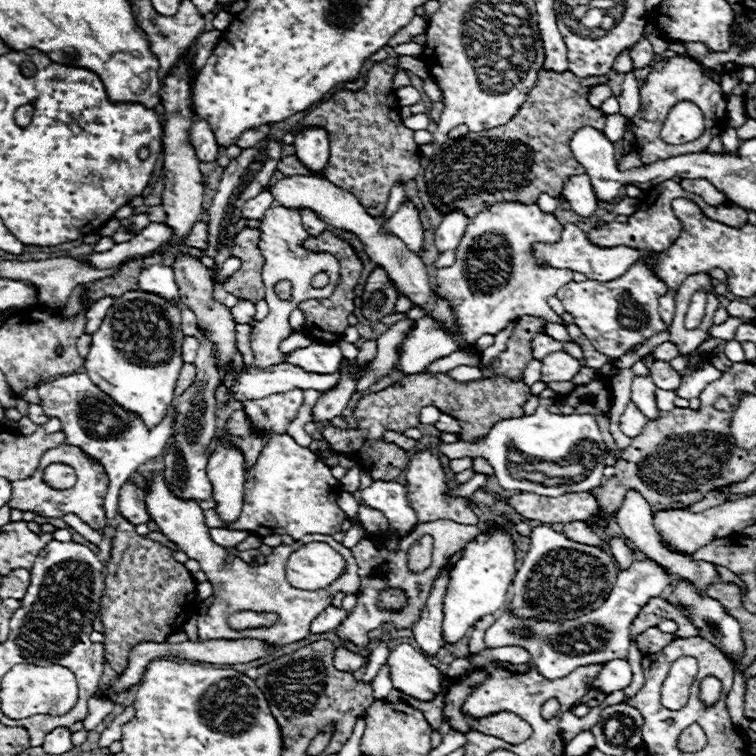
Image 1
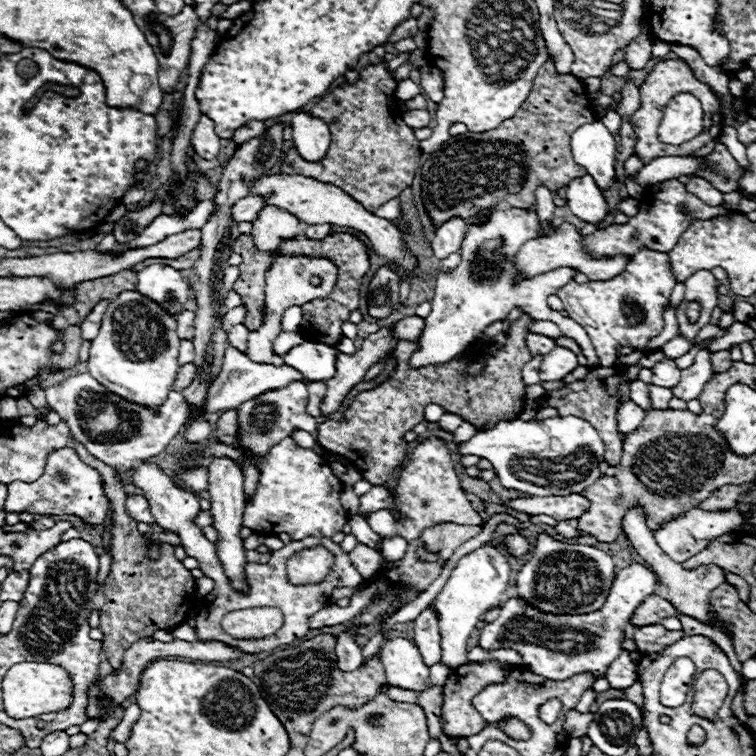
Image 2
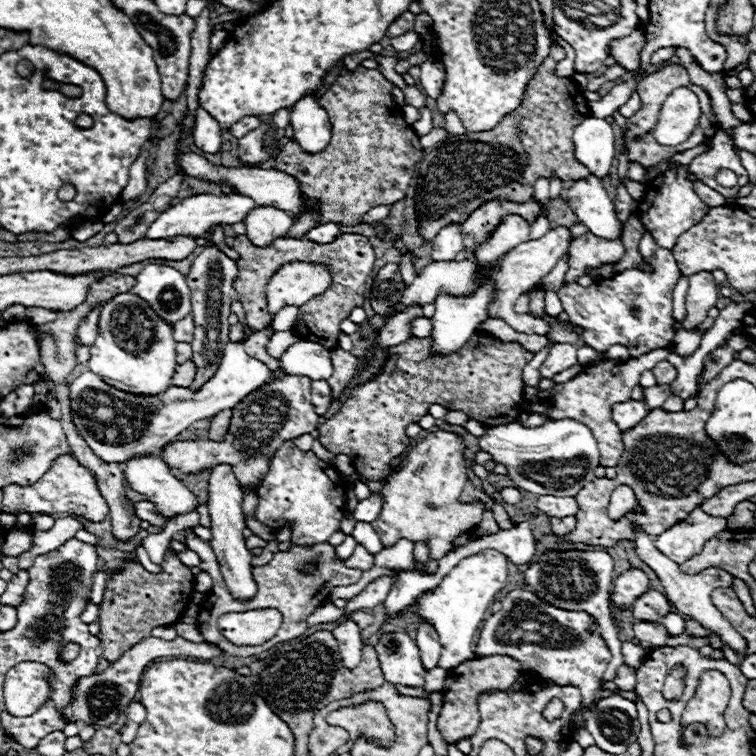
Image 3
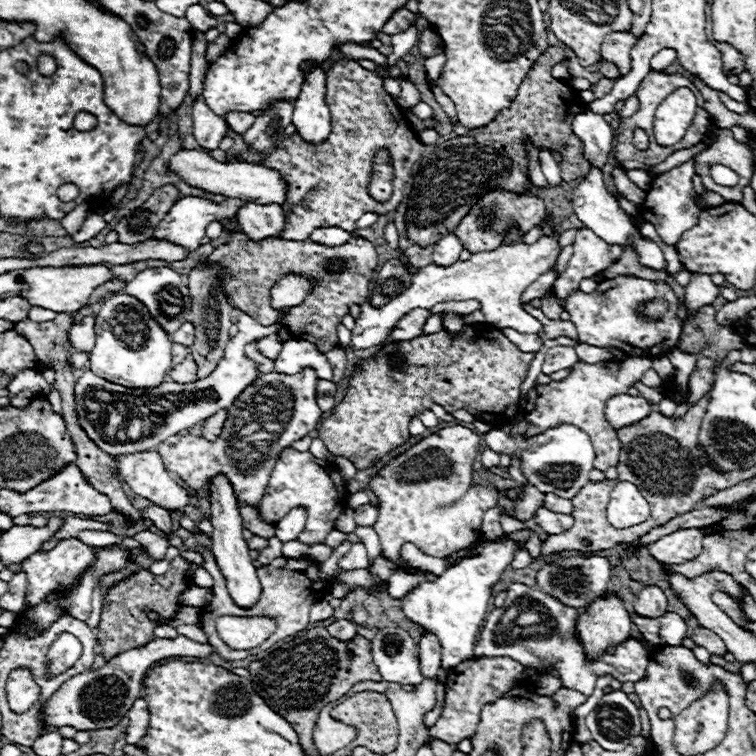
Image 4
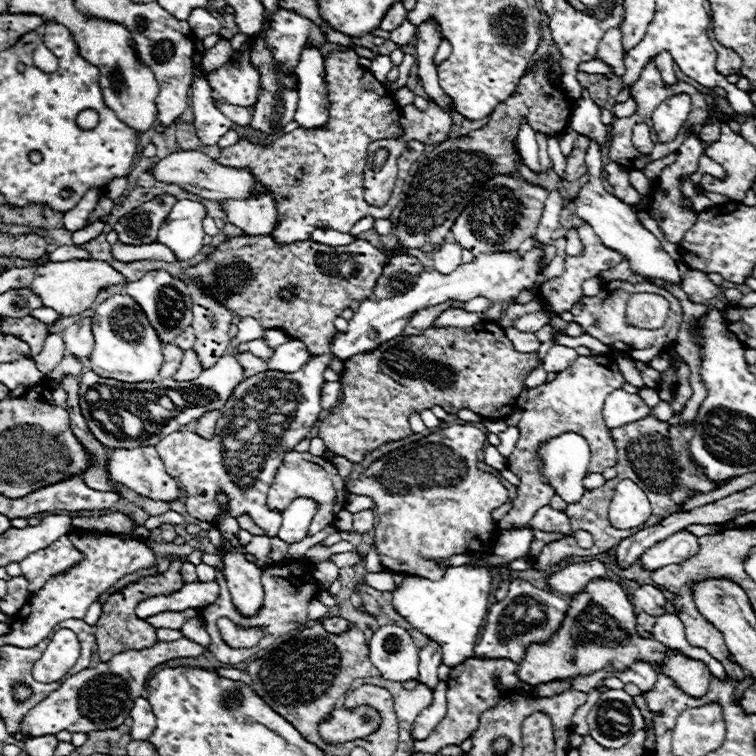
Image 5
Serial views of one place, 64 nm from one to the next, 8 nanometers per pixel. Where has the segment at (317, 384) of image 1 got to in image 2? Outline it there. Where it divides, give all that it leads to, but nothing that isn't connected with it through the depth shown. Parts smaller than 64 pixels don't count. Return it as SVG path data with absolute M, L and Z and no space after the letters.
M228 346L226 348L226 356L224 356L224 364L222 364L222 370L220 370L216 382L212 382L212 386L208 390L206 412L216 412L216 410L224 410L224 408L238 408L242 402L246 402L250 398L258 398L260 394L266 394L270 390L286 388L294 380L300 380L306 386L312 384L312 380L304 378L298 370L292 370L292 366L284 366L284 364L282 366L256 364L256 362L248 360L244 354L240 354L238 350L234 350L232 346Z

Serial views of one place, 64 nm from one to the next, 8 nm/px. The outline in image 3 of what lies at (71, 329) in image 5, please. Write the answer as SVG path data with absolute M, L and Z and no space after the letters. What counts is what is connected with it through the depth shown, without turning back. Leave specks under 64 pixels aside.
M96 306L96 308L94 308L94 310L80 322L80 326L78 326L78 330L76 330L76 336L80 338L80 344L84 344L84 346L92 346L92 342L96 340L96 336L98 336L100 310L102 310L102 306Z

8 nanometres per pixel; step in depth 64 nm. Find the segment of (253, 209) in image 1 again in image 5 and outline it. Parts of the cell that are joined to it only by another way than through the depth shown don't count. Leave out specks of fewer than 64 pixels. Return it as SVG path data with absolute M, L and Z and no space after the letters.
M178 200L168 218L162 222L158 240L172 248L178 260L188 260L196 256L202 248L202 220L206 216L206 206L194 200Z

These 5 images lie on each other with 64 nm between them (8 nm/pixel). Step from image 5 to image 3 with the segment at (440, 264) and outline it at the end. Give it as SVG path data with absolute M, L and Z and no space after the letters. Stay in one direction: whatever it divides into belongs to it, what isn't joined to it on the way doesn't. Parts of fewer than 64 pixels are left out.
M460 224L444 226L438 236L432 240L432 258L438 262L452 260L460 250L464 250L464 236L460 232Z

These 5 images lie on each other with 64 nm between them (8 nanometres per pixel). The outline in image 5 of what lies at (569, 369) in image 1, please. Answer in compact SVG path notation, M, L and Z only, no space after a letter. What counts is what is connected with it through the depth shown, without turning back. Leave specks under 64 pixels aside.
M552 346L544 356L544 370L546 372L562 372L576 362L578 354L574 348L568 346Z

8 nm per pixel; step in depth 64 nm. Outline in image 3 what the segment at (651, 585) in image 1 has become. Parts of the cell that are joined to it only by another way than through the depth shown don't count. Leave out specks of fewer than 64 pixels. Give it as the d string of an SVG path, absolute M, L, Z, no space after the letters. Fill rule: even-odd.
M638 568L626 570L624 574L620 574L620 578L616 578L616 582L618 586L614 586L612 590L612 606L618 610L630 608L642 594L650 590L648 576ZM516 588L504 598L502 610L486 620L480 630L476 654L508 654L516 658L524 672L548 678L556 684L574 684L582 690L582 708L590 706L598 692L598 682L612 658L592 614L556 610L536 598L536 594Z

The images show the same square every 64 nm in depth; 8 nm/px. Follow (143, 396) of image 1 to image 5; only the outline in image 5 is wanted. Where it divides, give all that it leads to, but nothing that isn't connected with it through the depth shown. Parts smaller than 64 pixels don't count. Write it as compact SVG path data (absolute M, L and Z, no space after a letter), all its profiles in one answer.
M116 294L98 304L92 316L94 350L90 354L90 370L102 378L112 378L126 384L156 382L160 380L160 368L164 364L162 340L152 328L140 304L128 294Z

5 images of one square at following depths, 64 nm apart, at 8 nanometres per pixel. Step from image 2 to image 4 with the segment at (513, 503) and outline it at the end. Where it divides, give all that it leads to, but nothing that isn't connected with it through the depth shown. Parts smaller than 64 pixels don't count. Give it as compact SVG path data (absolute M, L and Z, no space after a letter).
M546 494L544 498L544 508L552 510L556 514L572 514L572 500L560 498L556 494Z

